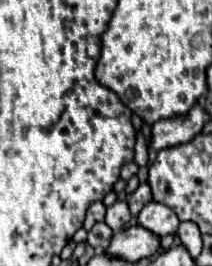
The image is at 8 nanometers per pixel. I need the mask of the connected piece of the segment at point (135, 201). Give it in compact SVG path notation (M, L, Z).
M140 183L140 187L128 197L128 207L130 207L130 213L132 215L138 215L142 211L142 207L146 203L152 201L152 193L150 193L150 187L148 183Z

